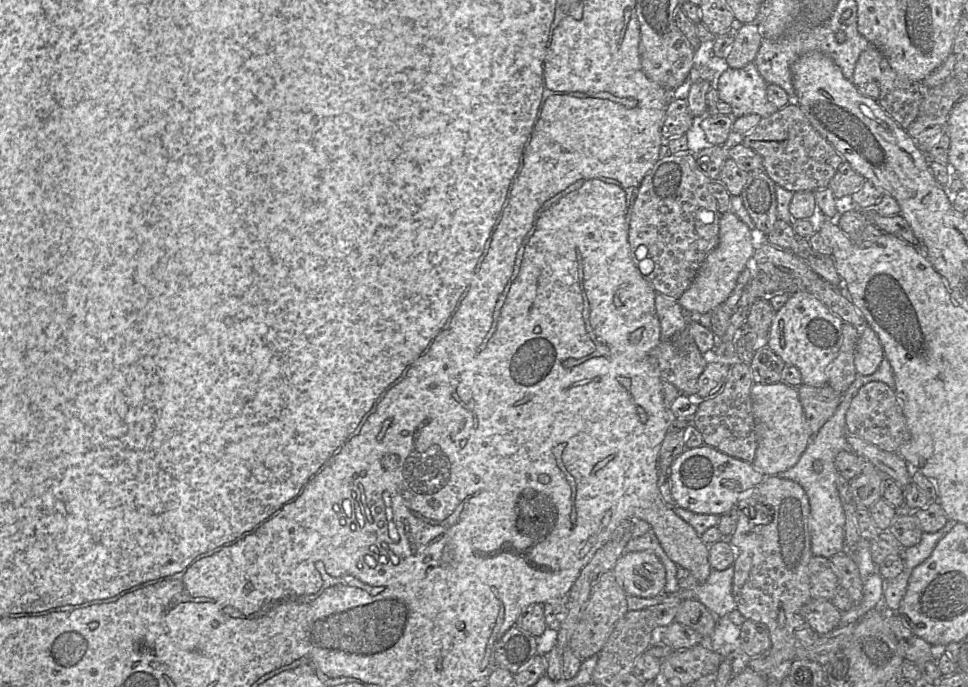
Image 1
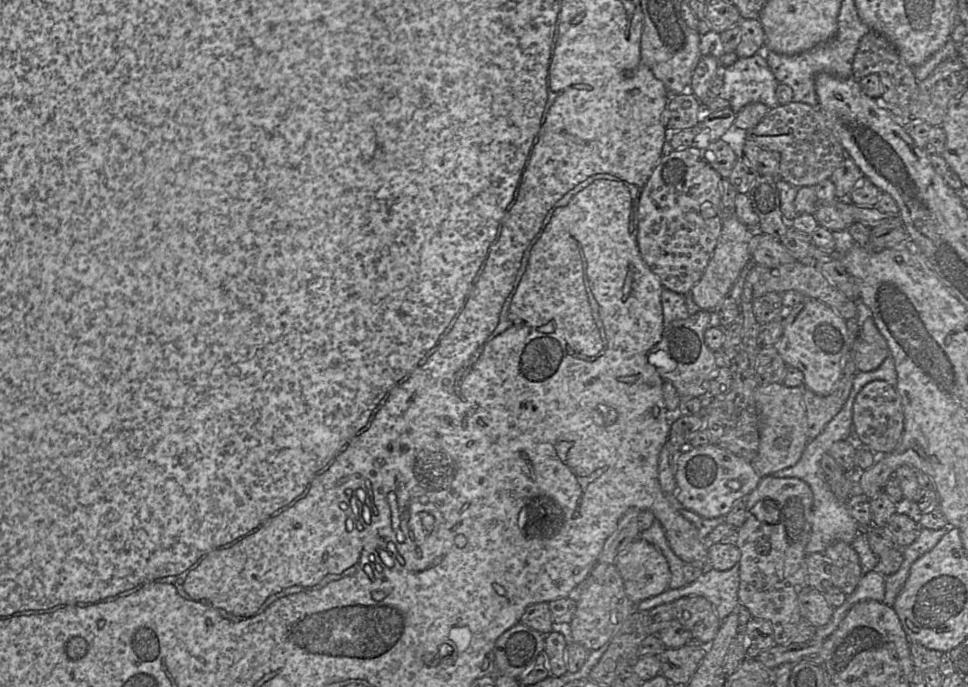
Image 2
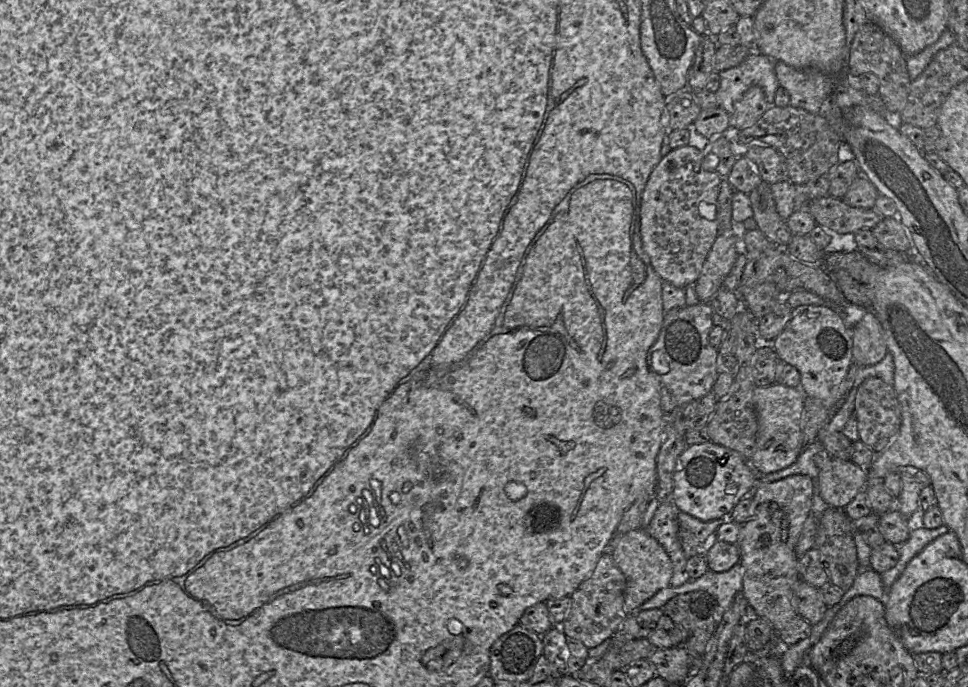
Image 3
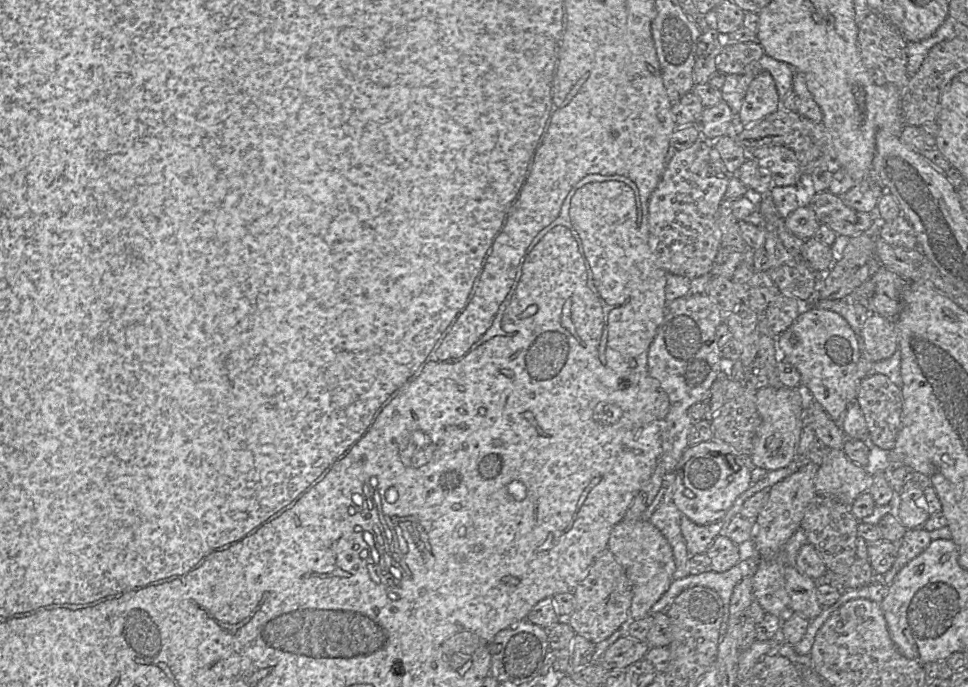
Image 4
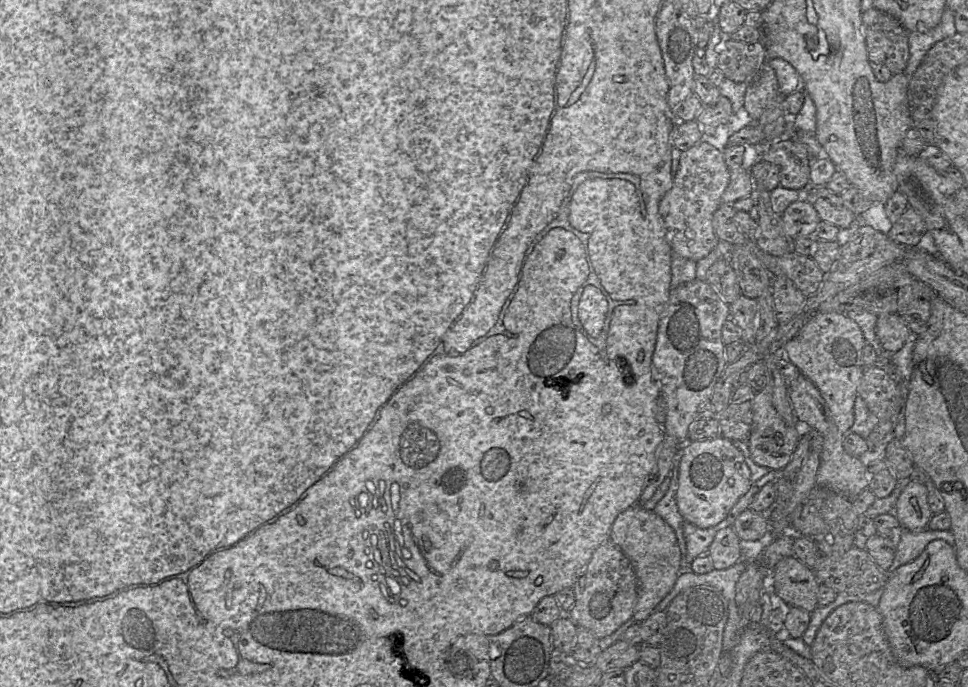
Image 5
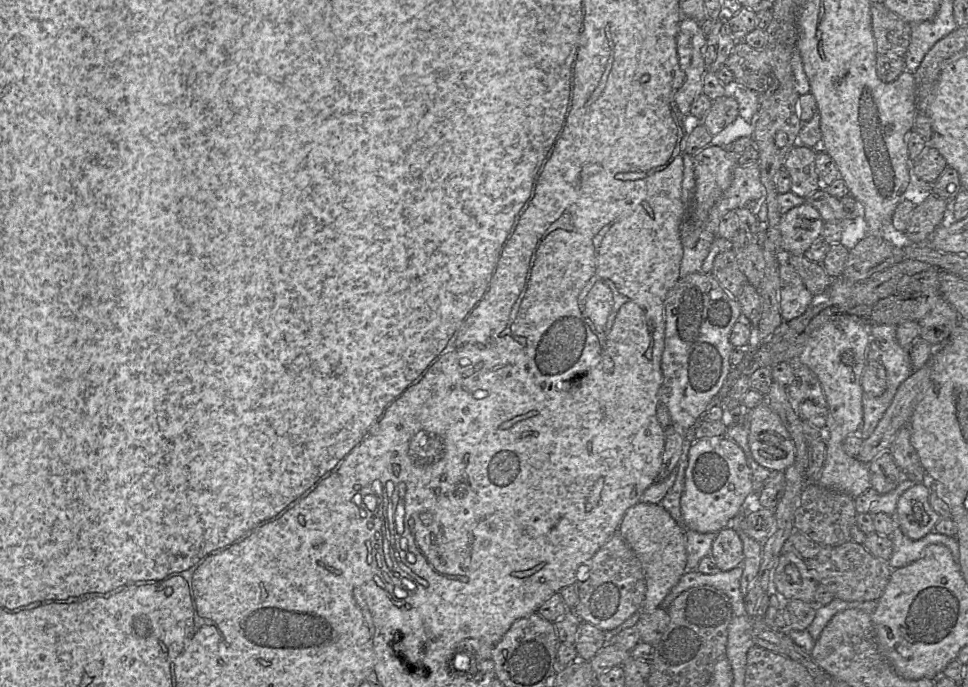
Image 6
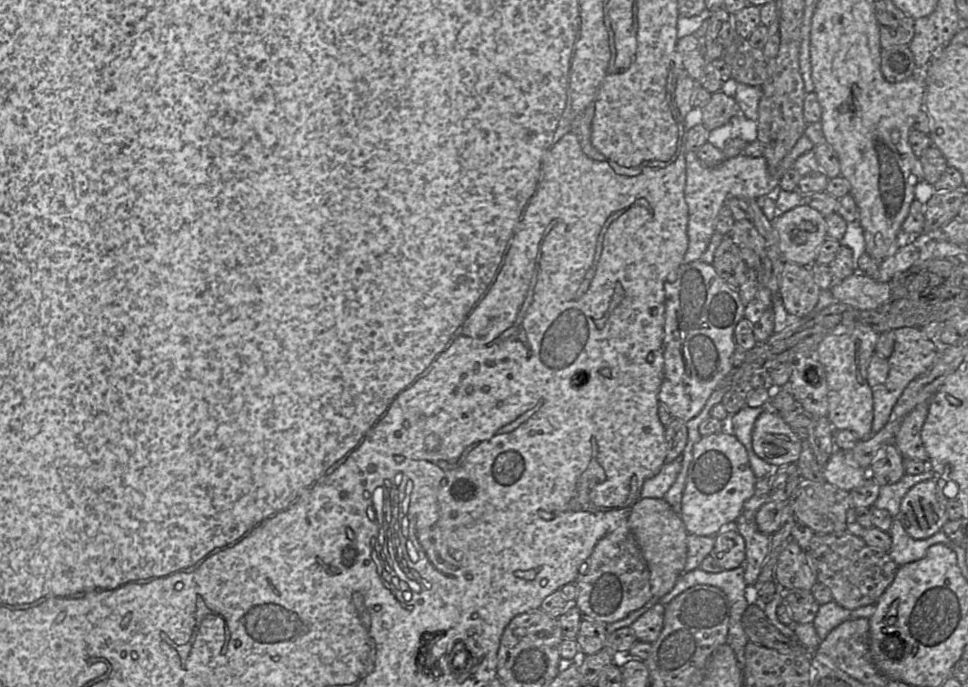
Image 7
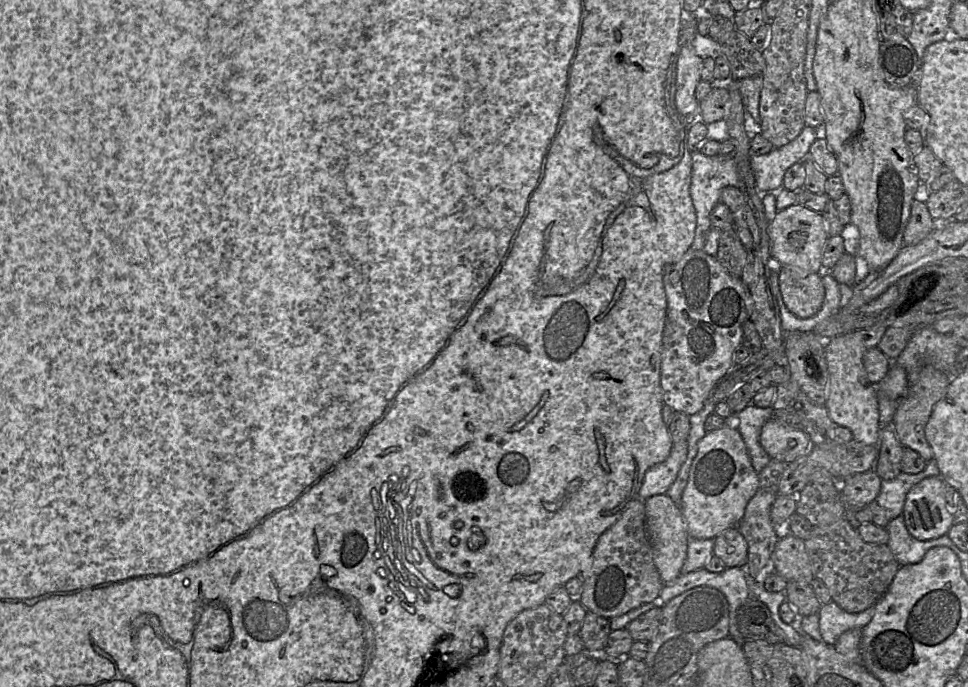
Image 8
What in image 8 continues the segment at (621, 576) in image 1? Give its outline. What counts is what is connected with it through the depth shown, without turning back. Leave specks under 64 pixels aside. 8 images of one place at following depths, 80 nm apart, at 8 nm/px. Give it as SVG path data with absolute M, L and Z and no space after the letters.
M667 494L653 495L645 500L646 529L652 546L653 558L662 582L673 583L680 575L687 556L689 538L686 520L679 506Z

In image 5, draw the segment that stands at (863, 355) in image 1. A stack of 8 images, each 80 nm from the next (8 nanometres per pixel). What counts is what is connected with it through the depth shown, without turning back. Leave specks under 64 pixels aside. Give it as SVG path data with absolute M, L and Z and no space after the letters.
M882 314L878 316L875 332L882 349L888 355L897 353L913 336L908 326L898 315Z

